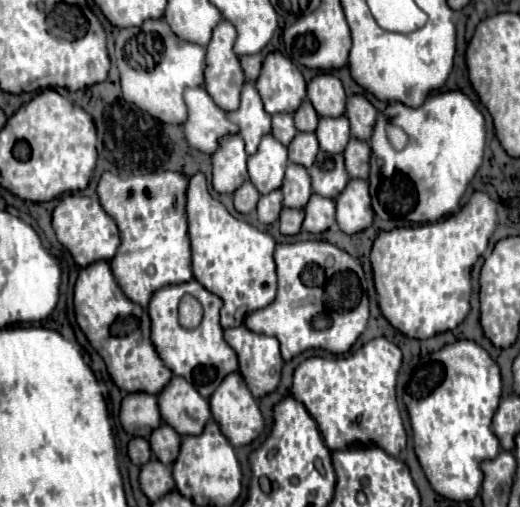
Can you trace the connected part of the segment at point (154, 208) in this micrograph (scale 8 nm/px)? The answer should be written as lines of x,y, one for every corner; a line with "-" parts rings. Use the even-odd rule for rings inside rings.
104,172
96,194
106,214
120,230
120,246
110,260
112,274
122,292
140,306
148,306
150,296
168,284
192,280
190,240
186,224
186,186
188,178
180,172
152,172
122,178

